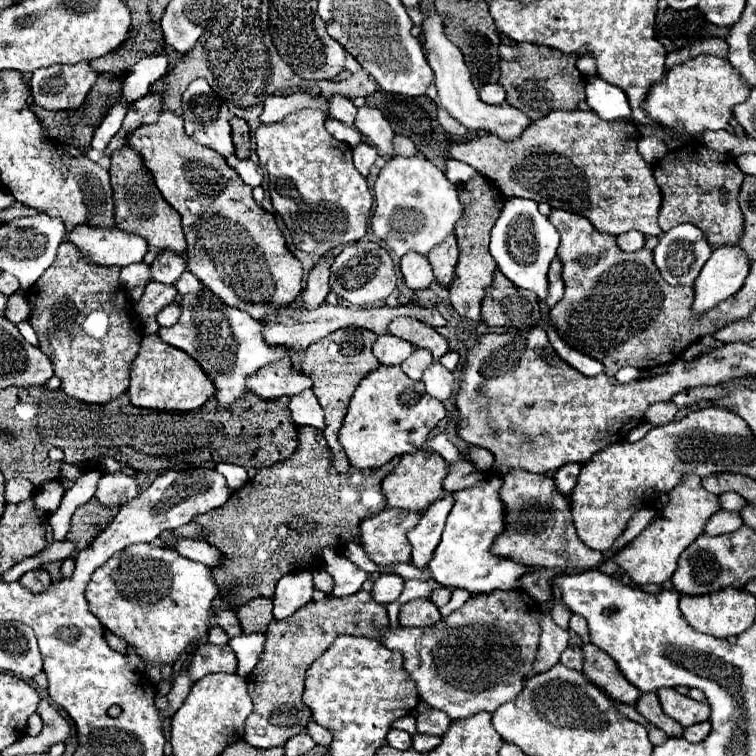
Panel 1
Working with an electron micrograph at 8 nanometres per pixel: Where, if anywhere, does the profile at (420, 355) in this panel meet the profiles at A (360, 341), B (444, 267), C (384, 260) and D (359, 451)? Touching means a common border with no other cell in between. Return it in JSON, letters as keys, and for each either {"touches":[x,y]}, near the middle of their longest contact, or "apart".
{"A":"apart","B":"apart","C":"apart","D":{"touches":[408,375]}}

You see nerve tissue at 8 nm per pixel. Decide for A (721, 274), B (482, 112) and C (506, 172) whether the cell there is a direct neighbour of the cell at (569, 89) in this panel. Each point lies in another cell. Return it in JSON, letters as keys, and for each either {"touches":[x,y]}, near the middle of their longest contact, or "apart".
{"A":"apart","B":{"touches":[520,110]},"C":{"touches":[553,111]}}

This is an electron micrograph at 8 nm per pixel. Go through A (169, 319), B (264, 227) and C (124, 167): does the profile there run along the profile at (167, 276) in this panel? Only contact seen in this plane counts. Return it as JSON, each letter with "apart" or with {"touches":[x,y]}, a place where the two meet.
{"A":"apart","B":{"touches":[185,261]},"C":{"touches":[172,251]}}

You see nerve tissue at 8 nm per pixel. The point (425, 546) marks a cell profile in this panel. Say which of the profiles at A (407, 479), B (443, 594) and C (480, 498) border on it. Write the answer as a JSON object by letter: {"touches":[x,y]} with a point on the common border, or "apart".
{"A":{"touches":[431,504]},"B":"apart","C":{"touches":[442,531]}}

